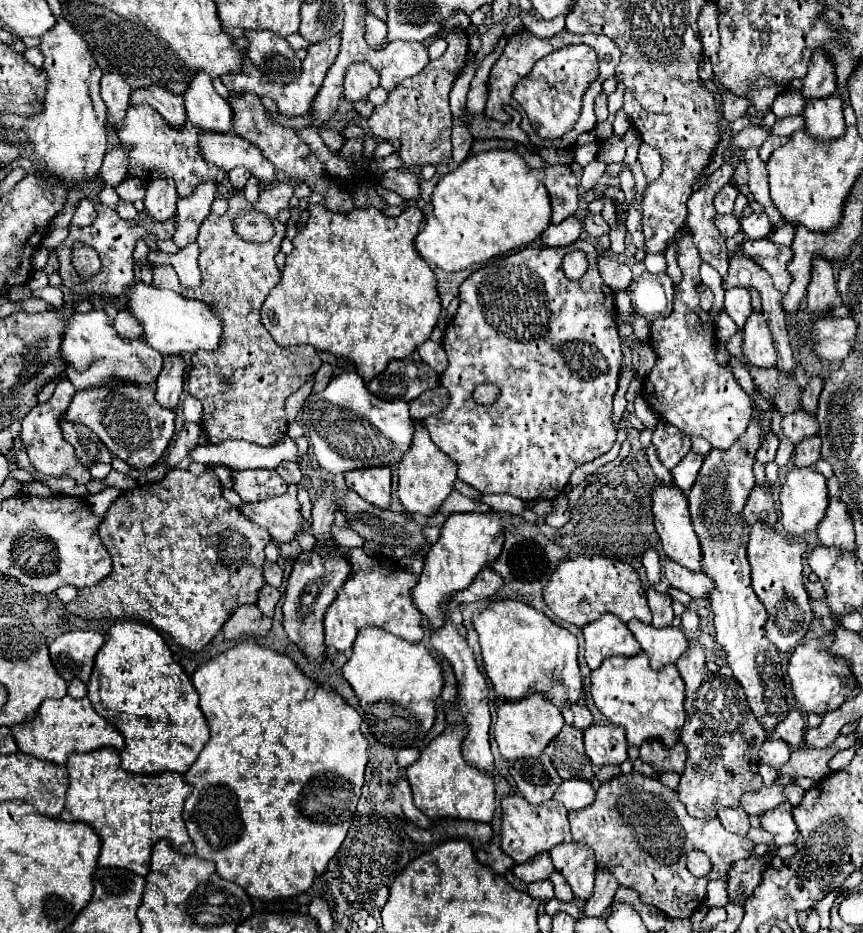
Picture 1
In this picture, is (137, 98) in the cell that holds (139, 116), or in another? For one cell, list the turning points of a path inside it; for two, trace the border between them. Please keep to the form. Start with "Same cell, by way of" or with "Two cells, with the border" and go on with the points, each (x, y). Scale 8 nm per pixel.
Two cells, with the border (130, 105), (149, 105), (153, 107), (162, 116), (162, 119), (174, 129), (181, 129), (187, 122)

